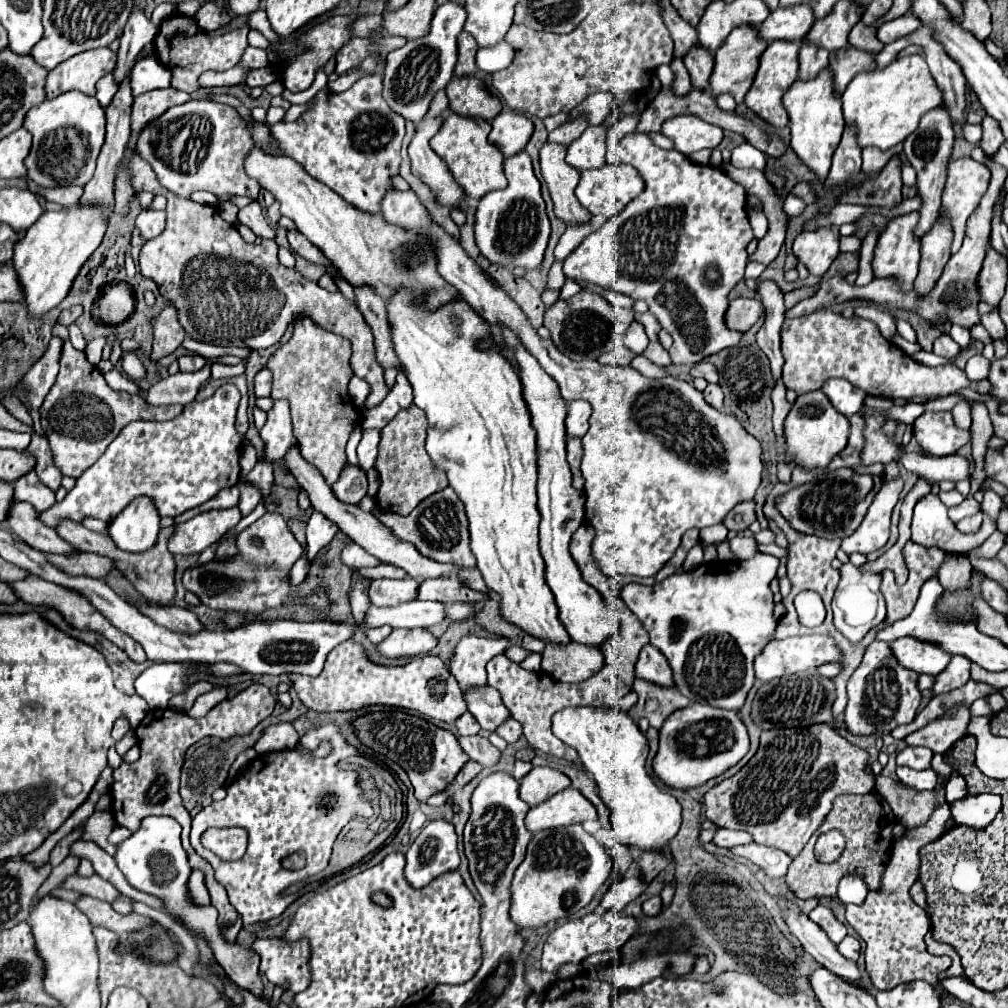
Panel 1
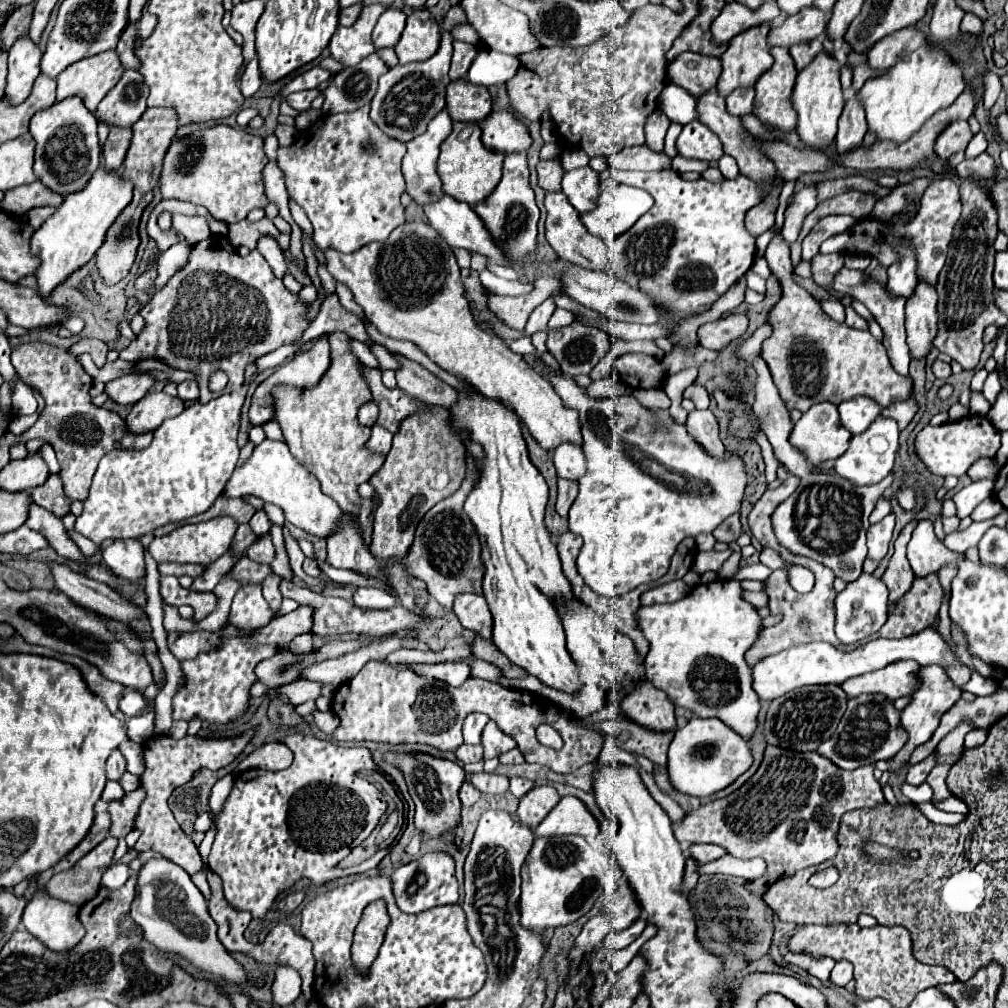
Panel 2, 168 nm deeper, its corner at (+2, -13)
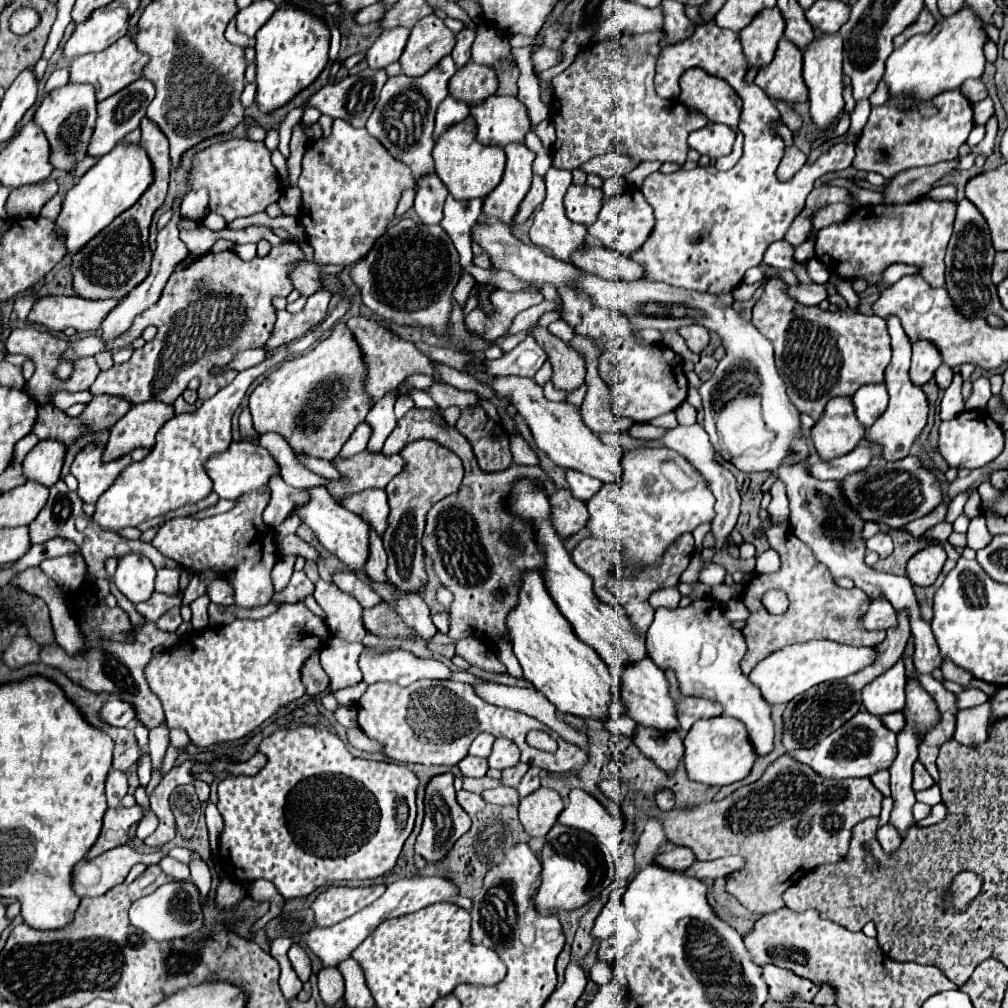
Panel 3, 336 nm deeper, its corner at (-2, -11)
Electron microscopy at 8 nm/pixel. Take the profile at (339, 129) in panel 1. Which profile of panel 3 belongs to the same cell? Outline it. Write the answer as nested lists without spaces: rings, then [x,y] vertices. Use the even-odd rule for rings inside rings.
[[[335,119],[329,137],[307,143],[303,155],[303,173],[299,177],[299,189],[303,191],[303,211],[299,221],[305,225],[309,245],[315,249],[315,261],[349,267],[351,263],[363,259],[377,237],[381,237],[393,221],[401,193],[411,187],[413,173],[409,165],[395,159],[379,139],[367,133],[365,127],[357,129],[343,119]]]

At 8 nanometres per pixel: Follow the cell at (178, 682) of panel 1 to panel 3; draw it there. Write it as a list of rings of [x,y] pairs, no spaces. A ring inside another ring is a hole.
[[[113,697],[111,701],[107,701],[107,705],[103,705],[101,709],[101,717],[115,727],[125,727],[127,723],[133,721],[135,717],[135,707],[123,699]]]

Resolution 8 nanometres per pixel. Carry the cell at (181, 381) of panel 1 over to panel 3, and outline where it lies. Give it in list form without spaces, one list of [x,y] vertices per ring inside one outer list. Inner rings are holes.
[[[147,401],[133,405],[129,413],[123,415],[113,425],[105,457],[107,459],[121,457],[123,453],[129,453],[135,447],[151,449],[155,445],[155,433],[173,415],[175,415],[173,405],[167,405],[163,401]]]

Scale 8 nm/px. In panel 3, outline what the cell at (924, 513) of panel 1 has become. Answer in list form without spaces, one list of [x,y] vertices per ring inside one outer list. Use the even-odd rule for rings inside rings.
[[[929,543],[925,549],[917,551],[907,561],[907,577],[913,585],[931,585],[941,573],[943,563],[947,561],[947,553],[941,543]]]

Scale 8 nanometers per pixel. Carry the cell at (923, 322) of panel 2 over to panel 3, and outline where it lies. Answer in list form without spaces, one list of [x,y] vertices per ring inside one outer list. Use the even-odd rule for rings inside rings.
[[[919,339],[913,345],[913,359],[911,359],[911,381],[915,381],[915,385],[925,385],[935,369],[943,363],[941,353],[935,345],[931,345],[931,341],[927,339]]]

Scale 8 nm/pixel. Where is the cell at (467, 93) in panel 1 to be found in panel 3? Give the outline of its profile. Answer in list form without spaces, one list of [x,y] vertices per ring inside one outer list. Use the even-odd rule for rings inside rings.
[[[473,61],[457,69],[457,73],[449,81],[449,95],[455,97],[457,101],[467,103],[469,107],[481,105],[495,91],[497,91],[495,71],[487,65],[477,65]]]

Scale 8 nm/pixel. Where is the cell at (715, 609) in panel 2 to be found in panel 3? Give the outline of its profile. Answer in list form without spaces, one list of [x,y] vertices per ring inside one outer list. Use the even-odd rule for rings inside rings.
[[[713,597],[697,599],[687,607],[657,607],[655,621],[647,631],[649,657],[659,669],[671,669],[675,673],[681,695],[703,697],[719,703],[723,715],[739,719],[747,727],[755,753],[765,755],[773,749],[771,707],[739,667],[745,651],[747,643],[743,633],[731,625],[721,603]]]

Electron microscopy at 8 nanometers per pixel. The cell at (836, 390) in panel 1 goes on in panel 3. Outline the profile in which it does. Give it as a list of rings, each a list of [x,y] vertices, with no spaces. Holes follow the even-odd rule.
[[[865,385],[853,393],[853,407],[859,423],[869,429],[887,409],[887,389],[885,385]]]

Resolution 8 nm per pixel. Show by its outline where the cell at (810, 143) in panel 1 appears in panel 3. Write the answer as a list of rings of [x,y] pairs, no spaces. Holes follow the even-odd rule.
[[[839,35],[817,37],[811,43],[811,49],[807,49],[807,53],[803,53],[803,79],[809,89],[809,113],[819,131],[827,131],[833,125],[833,121],[843,113],[845,101],[843,101],[843,71],[841,71],[841,67],[843,67],[843,41]]]

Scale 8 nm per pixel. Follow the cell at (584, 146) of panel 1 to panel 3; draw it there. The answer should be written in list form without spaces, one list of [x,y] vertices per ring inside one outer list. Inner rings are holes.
[[[571,185],[565,195],[565,211],[567,217],[575,223],[591,225],[597,221],[597,215],[603,205],[603,189],[583,185]]]

